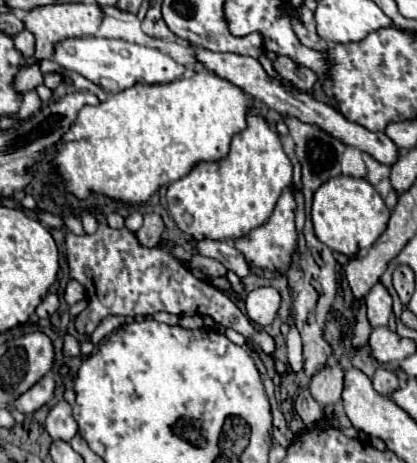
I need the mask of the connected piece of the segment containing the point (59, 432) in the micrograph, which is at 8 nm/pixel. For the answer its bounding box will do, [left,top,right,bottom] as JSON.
[45,401,79,441]

